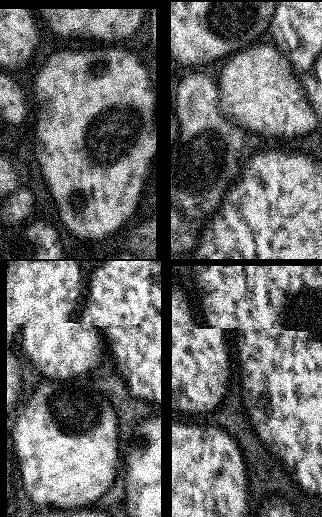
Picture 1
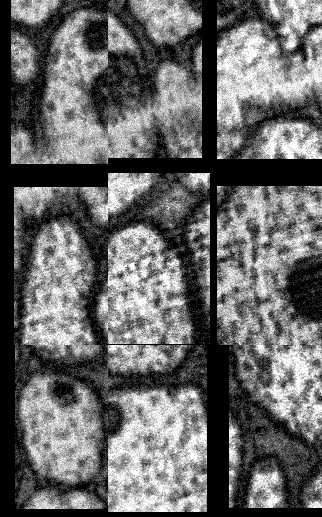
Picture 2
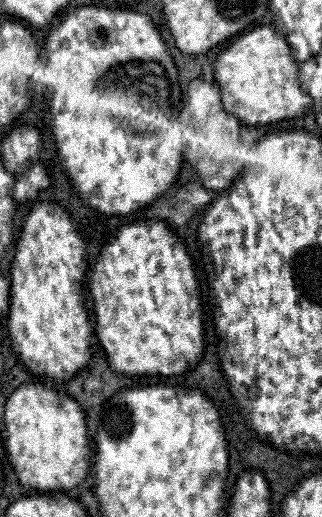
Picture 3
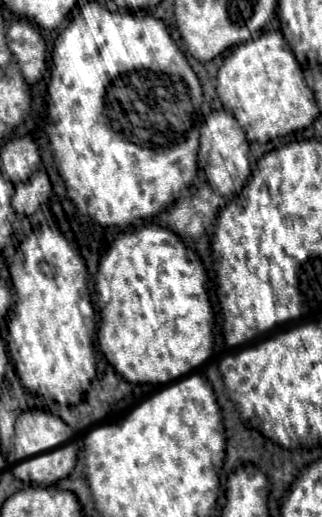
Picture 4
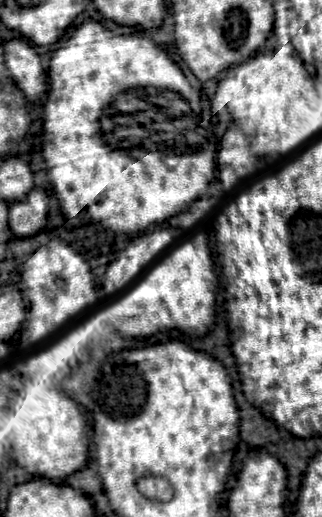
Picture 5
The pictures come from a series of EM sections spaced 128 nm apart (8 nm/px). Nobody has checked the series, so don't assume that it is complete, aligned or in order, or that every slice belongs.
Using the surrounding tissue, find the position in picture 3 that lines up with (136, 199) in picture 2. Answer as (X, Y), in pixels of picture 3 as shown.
(147, 198)

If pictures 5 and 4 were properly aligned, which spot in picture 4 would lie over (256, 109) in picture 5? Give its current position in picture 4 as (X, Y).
(247, 99)

